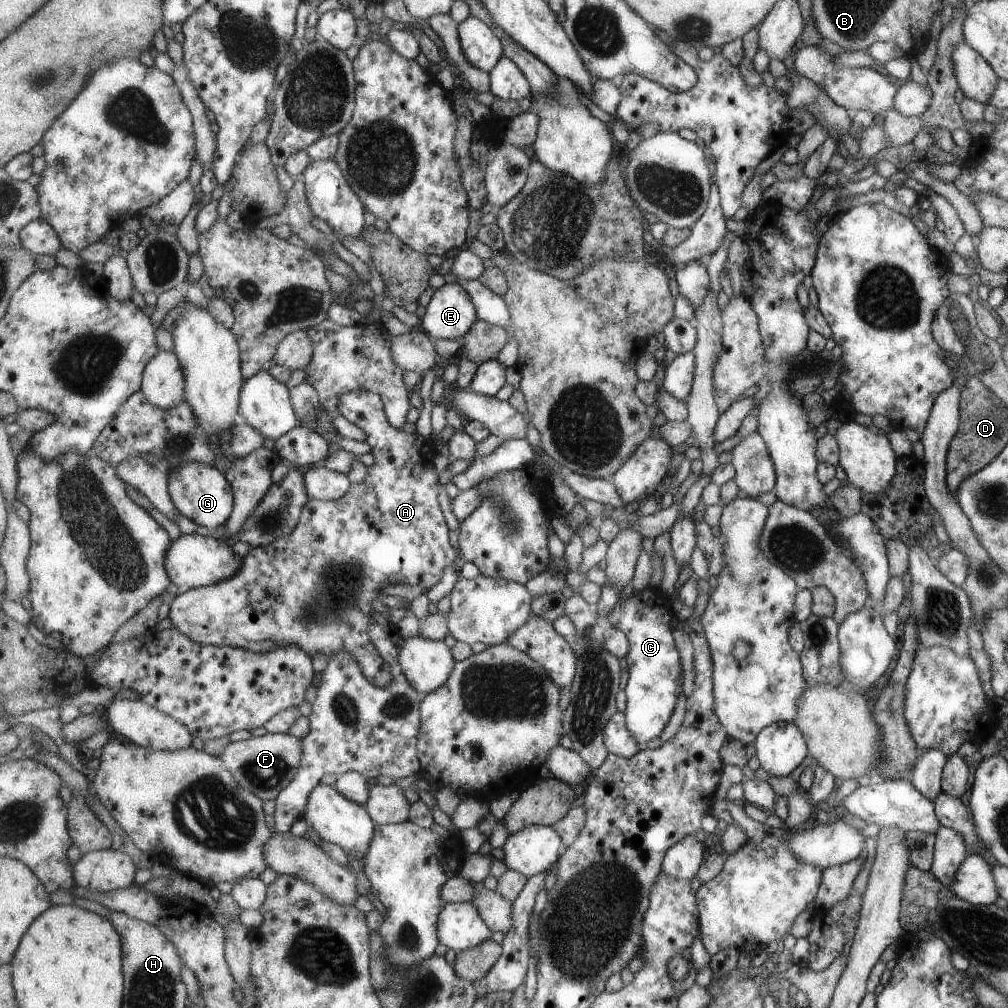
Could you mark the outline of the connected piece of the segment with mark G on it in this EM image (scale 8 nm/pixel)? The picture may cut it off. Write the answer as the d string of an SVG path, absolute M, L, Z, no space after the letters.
M191 461L174 468L169 474L169 492L178 512L191 519L195 524L207 528L225 525L233 514L235 493L226 473L215 465L201 461Z

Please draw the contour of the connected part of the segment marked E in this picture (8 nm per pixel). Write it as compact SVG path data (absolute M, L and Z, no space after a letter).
M450 279L446 285L443 285L439 290L434 291L434 294L426 307L426 312L421 318L421 328L431 335L435 340L452 339L463 342L463 338L467 336L471 327L479 320L478 308L475 306L467 289L459 284L454 279Z

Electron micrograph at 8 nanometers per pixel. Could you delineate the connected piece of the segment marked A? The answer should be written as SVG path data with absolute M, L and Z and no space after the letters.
M365 389L351 391L343 395L339 408L343 416L359 425L368 434L366 441L372 446L372 453L375 455L376 461L372 467L368 467L368 476L365 480L359 484L352 484L347 494L344 494L339 500L309 500L303 509L303 514L297 528L288 538L280 538L267 546L251 547L243 558L241 571L237 571L236 575L206 587L187 590L182 595L176 596L172 602L169 618L173 624L173 629L179 629L184 635L191 638L192 641L202 645L241 647L256 653L267 653L278 648L287 648L289 645L295 645L302 648L307 654L310 654L312 658L316 654L324 654L332 659L342 652L352 653L358 660L358 665L362 668L363 674L374 685L386 687L392 681L392 666L380 655L379 649L371 638L370 630L351 629L349 625L351 618L345 618L345 616L349 616L349 610L353 610L353 612L357 610L361 616L367 616L367 620L373 620L371 615L375 612L376 599L380 595L379 589L383 588L383 586L391 586L391 584L417 584L426 590L433 588L443 578L446 566L454 566L457 559L460 558L460 551L455 550L455 546L451 544L451 530L447 526L445 514L443 514L441 504L439 504L439 476L435 472L435 464L433 464L433 458L435 458L433 439L430 436L421 436L421 434L415 432L405 433L401 429L396 429L388 419L383 397Z

